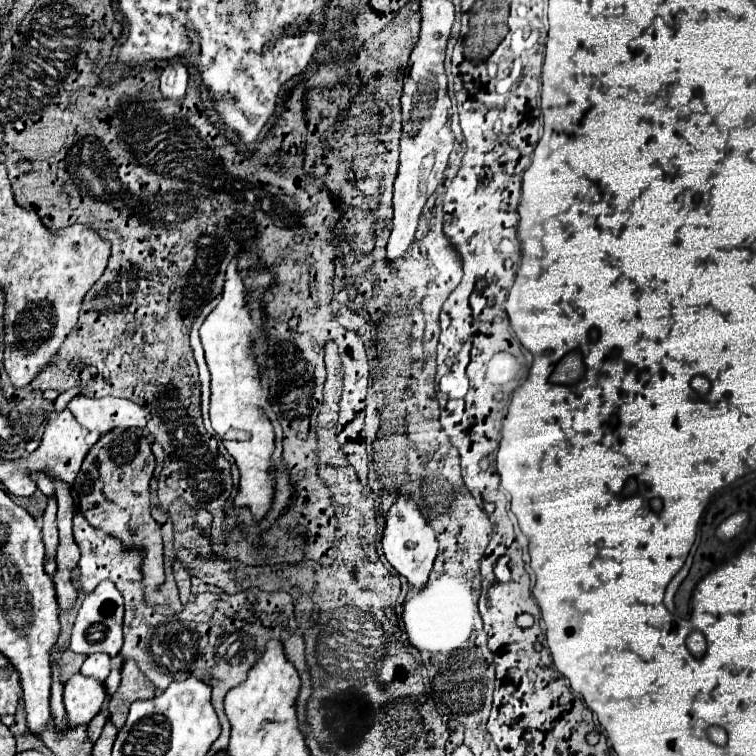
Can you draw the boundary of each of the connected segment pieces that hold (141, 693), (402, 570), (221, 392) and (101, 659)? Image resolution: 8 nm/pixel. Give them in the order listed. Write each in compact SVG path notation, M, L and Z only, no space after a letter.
M125 662L121 668L121 684L117 692L109 698L109 720L115 728L123 728L127 720L129 706L135 700L147 700L155 696L155 686L143 676L135 662Z
M399 498L391 510L387 512L387 522L385 522L385 532L383 532L383 550L387 562L403 576L411 588L421 590L431 574L433 560L437 556L437 540L435 532L427 524L427 520L421 516L417 504L407 498Z
M233 260L227 268L223 298L215 310L201 324L201 342L205 360L211 372L211 424L215 434L221 438L227 452L235 458L241 470L239 494L235 496L237 506L249 506L255 520L261 520L271 506L273 482L269 478L269 460L273 454L273 426L269 418L259 410L255 392L259 390L259 370L251 352L249 338L249 314L243 312L245 288Z
M91 654L85 658L83 666L81 666L81 674L83 676L91 676L99 682L105 682L109 676L109 656L107 654Z

